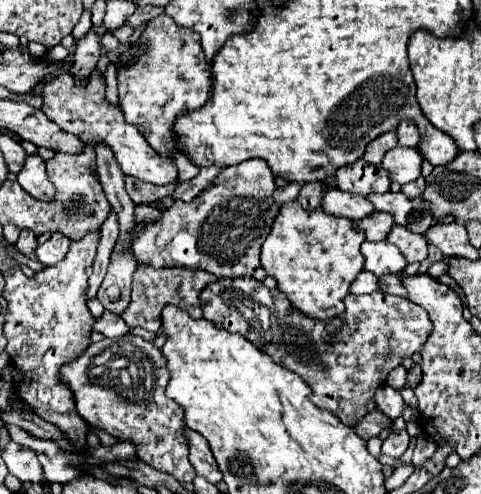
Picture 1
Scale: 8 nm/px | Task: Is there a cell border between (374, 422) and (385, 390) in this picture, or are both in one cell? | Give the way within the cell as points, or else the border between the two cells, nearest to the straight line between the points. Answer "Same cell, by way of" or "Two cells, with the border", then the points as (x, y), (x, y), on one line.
Two cells, with the border (376, 409), (378, 411), (381, 411), (382, 413), (384, 413), (384, 415), (387, 415), (390, 419), (393, 420)

